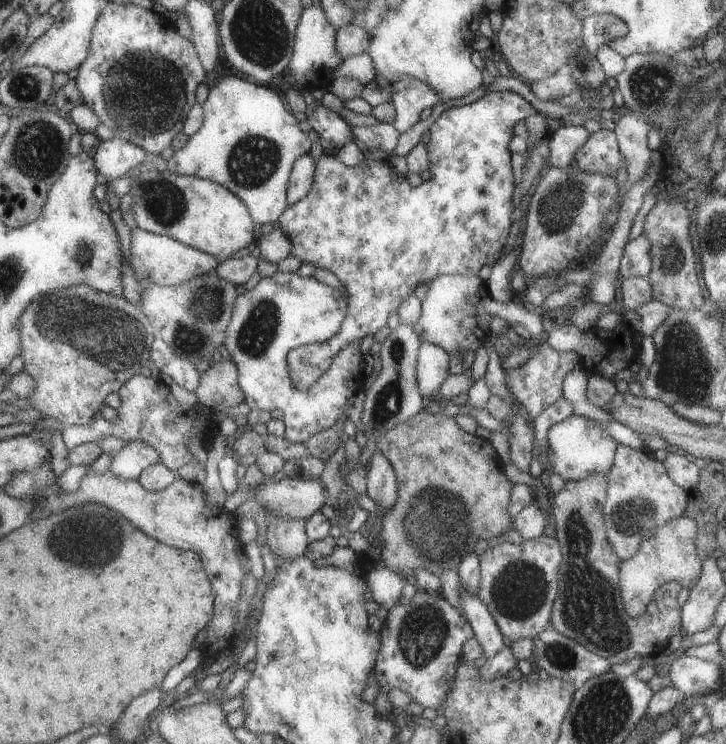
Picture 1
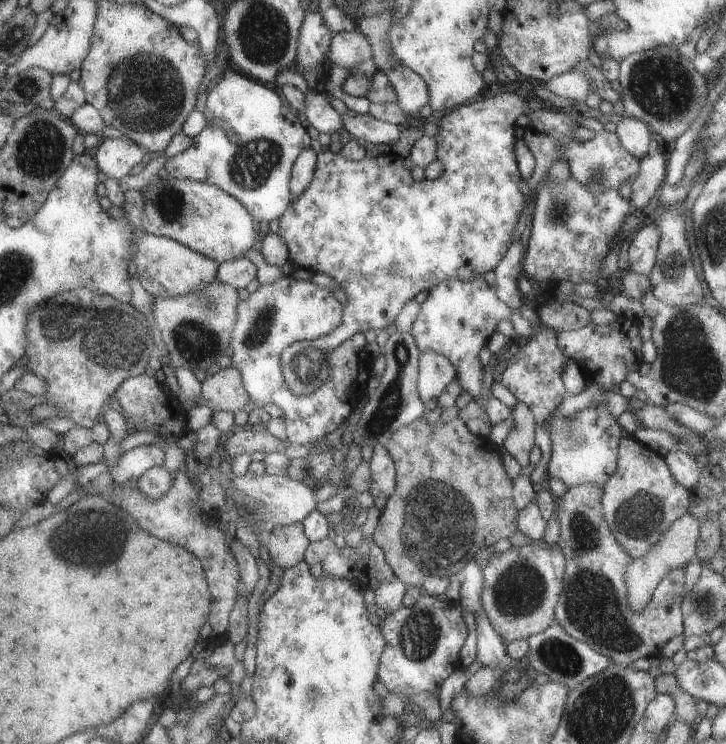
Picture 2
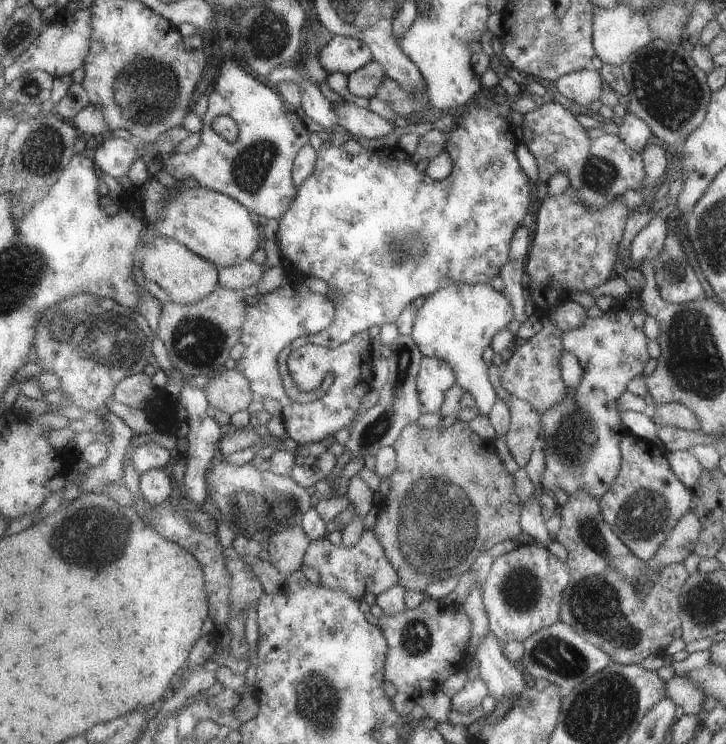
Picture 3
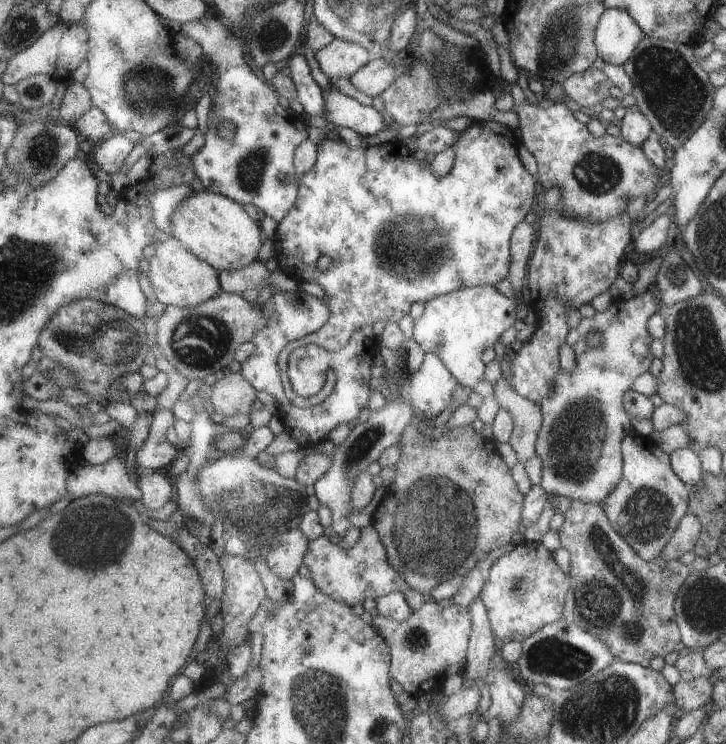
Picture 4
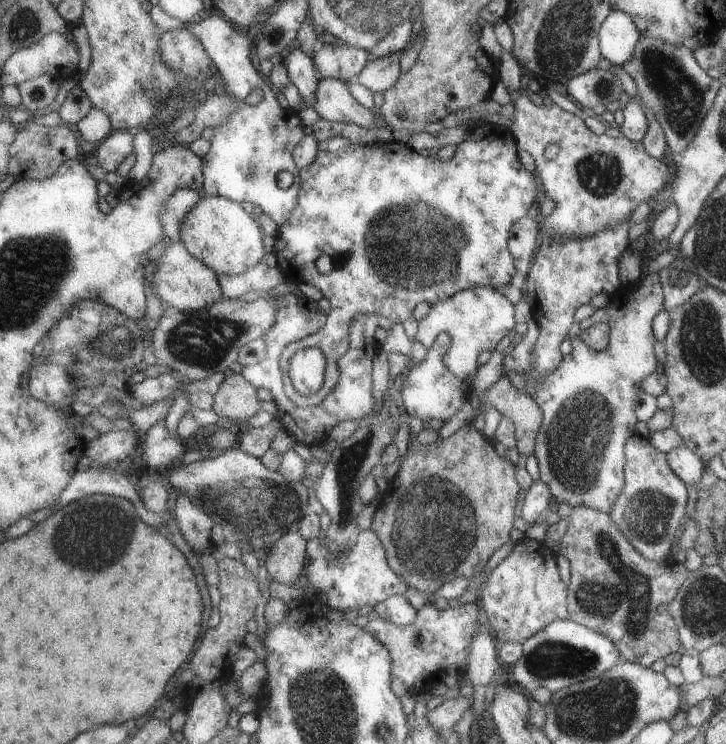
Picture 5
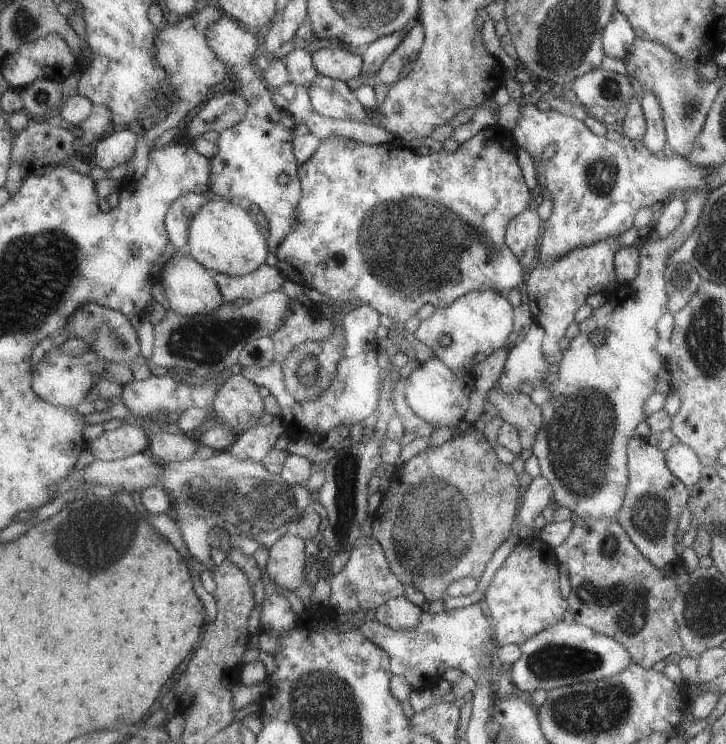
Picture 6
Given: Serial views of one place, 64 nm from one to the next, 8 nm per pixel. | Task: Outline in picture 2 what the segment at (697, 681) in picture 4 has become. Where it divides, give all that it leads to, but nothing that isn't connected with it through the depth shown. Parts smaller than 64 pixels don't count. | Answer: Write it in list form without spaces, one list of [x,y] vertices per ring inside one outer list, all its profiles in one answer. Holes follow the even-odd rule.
[[[673,674],[657,676],[655,678],[655,690],[657,690],[657,694],[671,694],[673,696],[673,700],[675,700],[675,712],[671,718],[673,722],[683,722],[683,724],[695,726],[695,722],[699,720],[697,712],[695,712],[697,700],[679,688]]]

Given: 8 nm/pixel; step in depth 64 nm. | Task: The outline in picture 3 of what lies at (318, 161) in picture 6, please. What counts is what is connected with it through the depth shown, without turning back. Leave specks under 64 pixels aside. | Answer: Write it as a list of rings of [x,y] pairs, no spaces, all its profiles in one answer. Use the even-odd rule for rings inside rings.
[[[507,94],[507,98],[503,102],[497,102],[493,100],[491,102],[493,106],[489,110],[485,108],[475,108],[473,104],[469,108],[463,108],[463,110],[457,110],[455,112],[455,128],[445,132],[447,134],[447,156],[451,160],[451,174],[445,178],[445,180],[431,180],[429,176],[425,176],[423,172],[419,172],[415,168],[415,164],[409,162],[409,156],[399,150],[399,148],[381,148],[381,152],[373,152],[373,150],[365,150],[363,154],[359,156],[351,156],[349,152],[345,152],[345,148],[337,148],[337,146],[331,146],[331,144],[323,144],[319,148],[319,162],[317,162],[317,168],[315,168],[315,174],[299,188],[297,192],[297,202],[293,202],[293,210],[289,210],[285,214],[285,218],[281,218],[281,228],[277,232],[277,238],[279,238],[279,244],[281,244],[281,250],[285,254],[285,270],[287,274],[307,274],[311,278],[325,278],[331,288],[333,288],[333,296],[337,300],[337,322],[333,322],[333,326],[329,326],[329,330],[325,330],[323,334],[315,334],[315,336],[309,336],[309,338],[297,338],[297,342],[291,342],[279,356],[279,366],[281,366],[281,372],[285,376],[285,390],[289,392],[289,396],[293,396],[295,400],[299,402],[311,402],[311,400],[317,400],[321,394],[325,394],[331,384],[333,384],[333,378],[325,378],[323,384],[315,390],[301,390],[301,386],[297,386],[297,380],[293,378],[293,372],[289,370],[289,358],[293,358],[293,352],[303,348],[303,346],[323,346],[323,348],[329,348],[329,350],[337,350],[339,346],[345,346],[345,342],[353,342],[353,338],[357,338],[357,334],[361,332],[369,332],[369,328],[377,326],[385,326],[385,324],[397,324],[397,320],[401,318],[401,314],[405,314],[405,310],[409,310],[409,306],[413,304],[413,300],[417,300],[419,296],[433,296],[437,290],[445,288],[445,286],[451,286],[453,282],[463,282],[463,284],[489,284],[491,278],[497,278],[503,270],[503,266],[509,262],[511,258],[511,246],[513,246],[513,240],[517,236],[517,230],[521,228],[521,222],[523,218],[527,216],[529,212],[529,174],[525,174],[523,166],[521,166],[521,160],[517,156],[517,146],[521,142],[521,134],[519,130],[511,124],[509,116],[515,112],[511,106],[515,104],[515,98],[511,98]]]

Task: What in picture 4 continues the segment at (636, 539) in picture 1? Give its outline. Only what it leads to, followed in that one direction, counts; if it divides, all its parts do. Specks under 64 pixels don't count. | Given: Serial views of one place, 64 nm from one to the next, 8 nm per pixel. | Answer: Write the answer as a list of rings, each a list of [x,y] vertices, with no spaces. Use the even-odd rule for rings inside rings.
[[[627,434],[621,440],[621,460],[621,478],[599,506],[613,532],[631,548],[631,552],[643,562],[651,562],[667,544],[679,518],[689,512],[687,502],[691,488],[673,476],[669,456],[653,444],[653,438]]]

